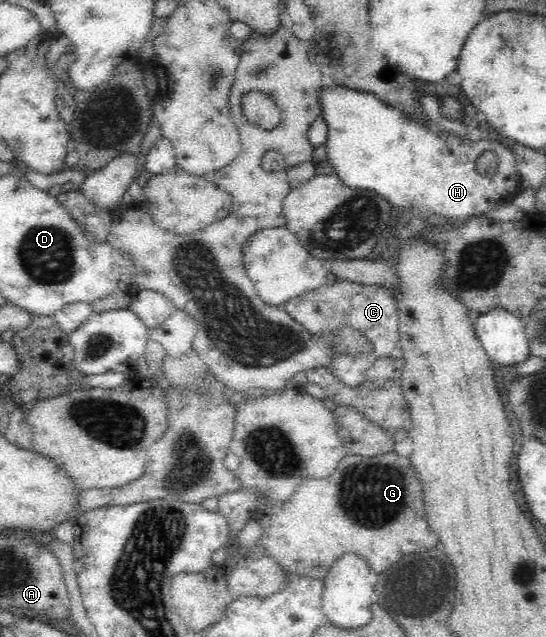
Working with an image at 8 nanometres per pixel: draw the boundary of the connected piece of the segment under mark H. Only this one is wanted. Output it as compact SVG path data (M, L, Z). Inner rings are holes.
M324 87L320 92L322 117L327 125L326 138L327 161L332 163L334 171L344 185L352 189L372 189L384 199L388 199L394 207L403 209L417 209L428 220L440 223L444 221L460 222L472 217L486 216L496 209L500 209L510 199L514 199L518 188L522 188L521 179L516 167L516 159L498 141L462 141L453 133L442 133L427 125L426 121L410 119L400 108L392 107L385 101L378 99L373 93L346 88ZM489 149L497 154L498 169L494 175L480 176L476 172L476 157Z

